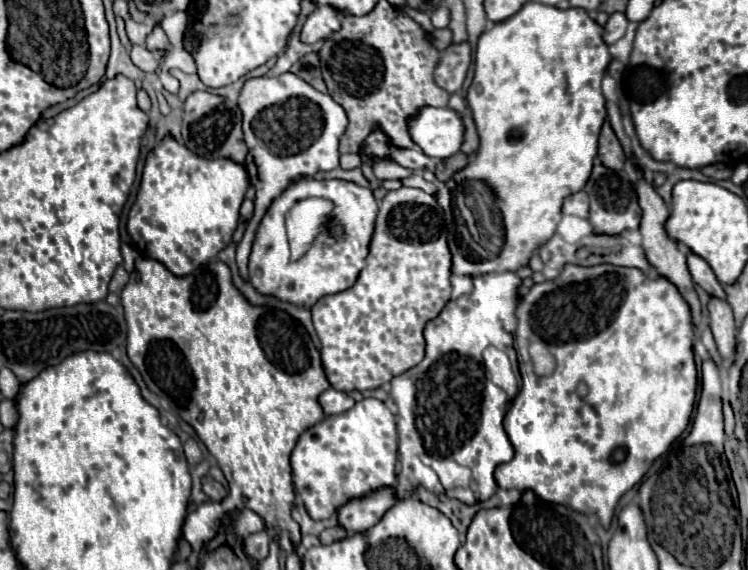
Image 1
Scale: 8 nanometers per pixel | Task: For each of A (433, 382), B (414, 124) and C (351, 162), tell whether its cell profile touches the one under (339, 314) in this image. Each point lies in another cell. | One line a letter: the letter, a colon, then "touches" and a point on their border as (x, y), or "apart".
A: touches (425, 341)
B: apart
C: apart

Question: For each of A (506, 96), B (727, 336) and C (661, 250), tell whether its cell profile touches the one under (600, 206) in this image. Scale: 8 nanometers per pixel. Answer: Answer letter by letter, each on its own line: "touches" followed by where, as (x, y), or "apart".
A: touches (590, 173)
B: apart
C: touches (637, 201)

